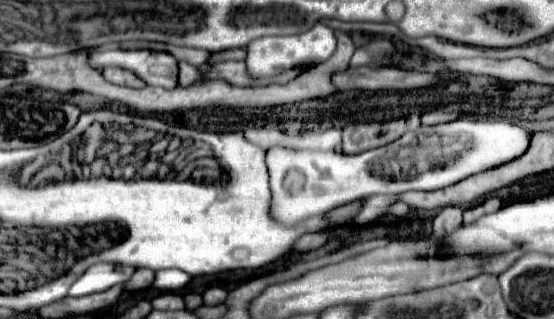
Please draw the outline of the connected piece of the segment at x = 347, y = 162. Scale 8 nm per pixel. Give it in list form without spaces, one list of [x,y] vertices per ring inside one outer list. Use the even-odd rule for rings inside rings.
[[[469,121],[469,143],[471,147],[467,151],[463,151],[461,157],[447,161],[445,165],[439,165],[435,169],[421,169],[421,159],[415,159],[413,153],[417,153],[417,135],[415,131],[407,131],[403,137],[399,137],[397,141],[377,147],[377,149],[369,149],[361,155],[345,155],[345,153],[335,153],[335,151],[293,151],[293,149],[285,149],[285,147],[271,147],[267,149],[267,163],[271,163],[271,189],[273,189],[273,217],[277,217],[277,221],[285,221],[287,225],[293,225],[295,221],[303,221],[305,217],[313,217],[313,215],[321,215],[327,213],[335,207],[353,203],[357,199],[365,199],[369,195],[377,195],[377,193],[405,193],[405,191],[433,191],[433,189],[445,189],[457,181],[463,181],[469,175],[477,175],[489,169],[495,169],[499,165],[505,165],[517,157],[521,157],[531,143],[531,133],[525,131],[519,125],[511,125],[507,121],[485,121],[485,123],[471,123]],[[289,171],[299,171],[303,175],[303,185],[301,189],[289,191],[285,185],[285,177]]]

